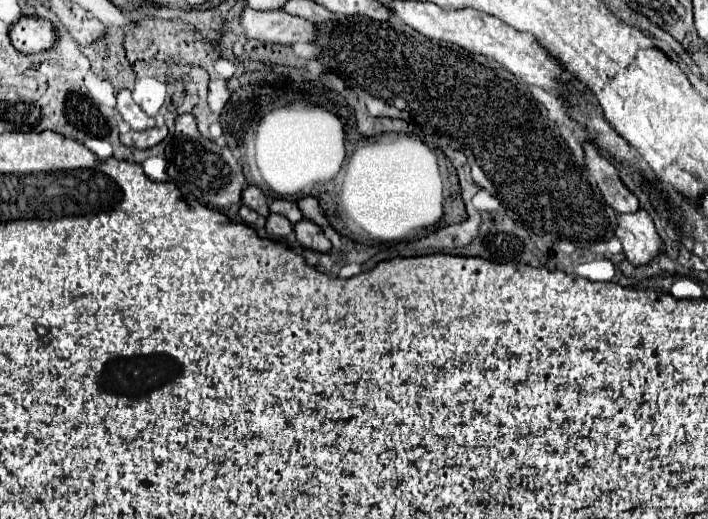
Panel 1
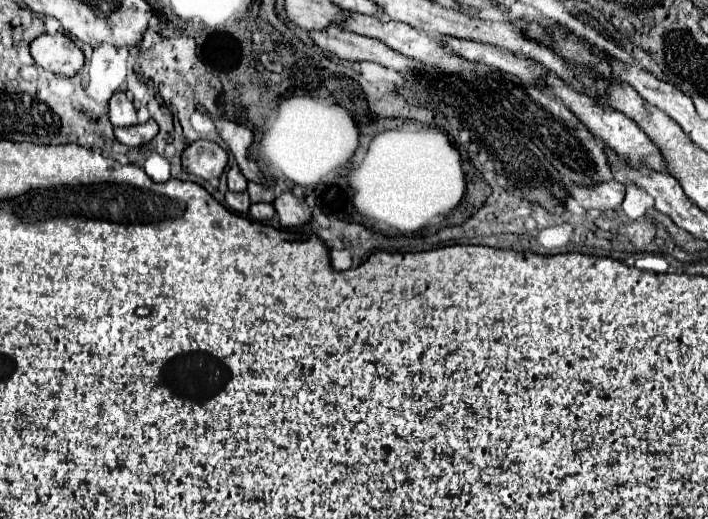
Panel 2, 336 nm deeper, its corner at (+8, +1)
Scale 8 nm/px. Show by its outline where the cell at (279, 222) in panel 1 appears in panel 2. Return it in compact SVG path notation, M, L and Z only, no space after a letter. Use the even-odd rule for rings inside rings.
M255 203L255 205L251 205L251 217L255 221L259 221L259 223L271 221L273 215L275 215L275 209L269 203Z

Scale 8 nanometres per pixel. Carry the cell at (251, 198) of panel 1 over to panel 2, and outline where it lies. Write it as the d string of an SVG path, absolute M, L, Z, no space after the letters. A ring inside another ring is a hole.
M233 165L227 171L227 185L229 185L229 191L235 191L235 193L247 191L247 179L243 177L243 173L241 173L241 169L237 165Z

